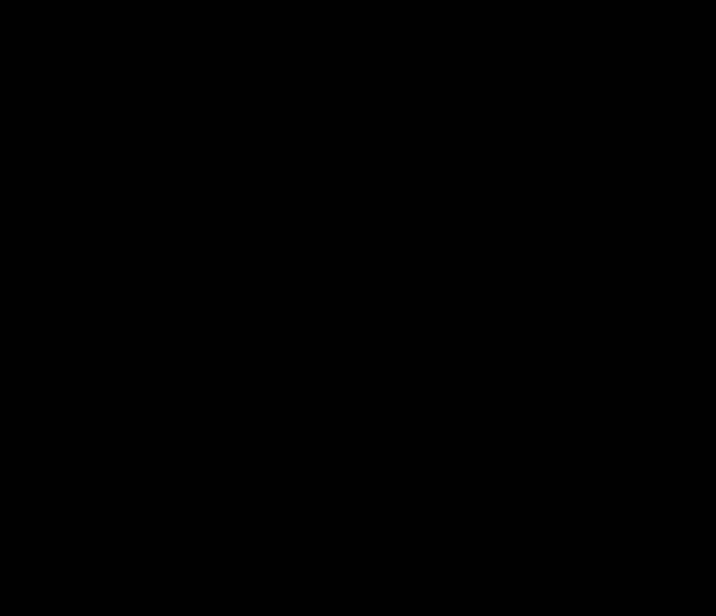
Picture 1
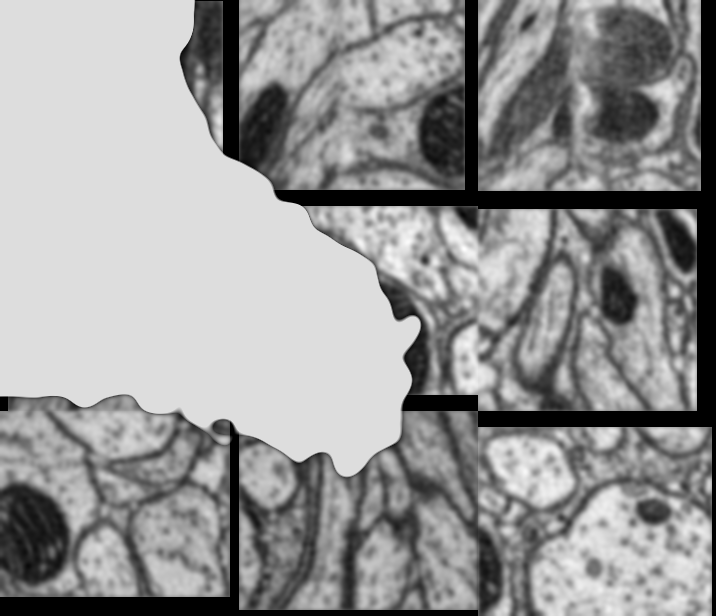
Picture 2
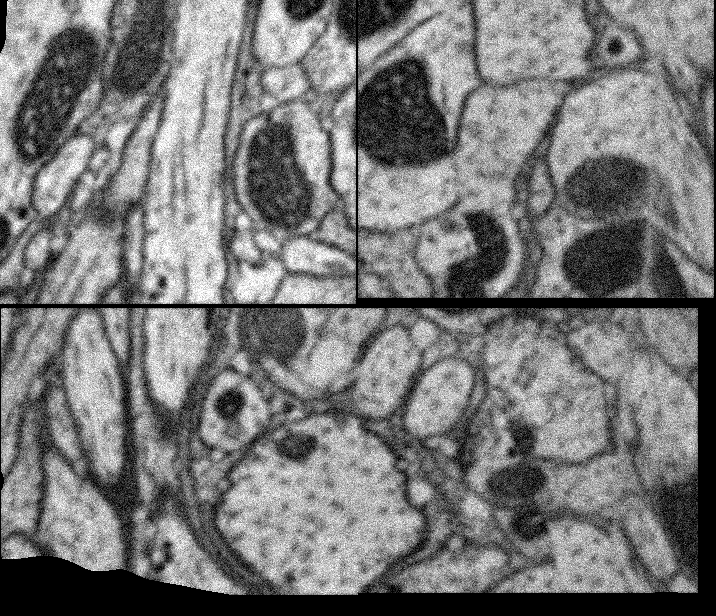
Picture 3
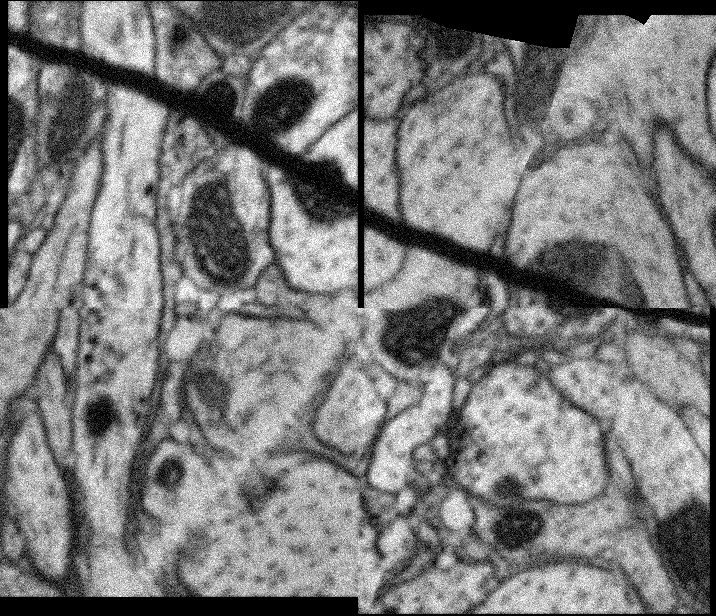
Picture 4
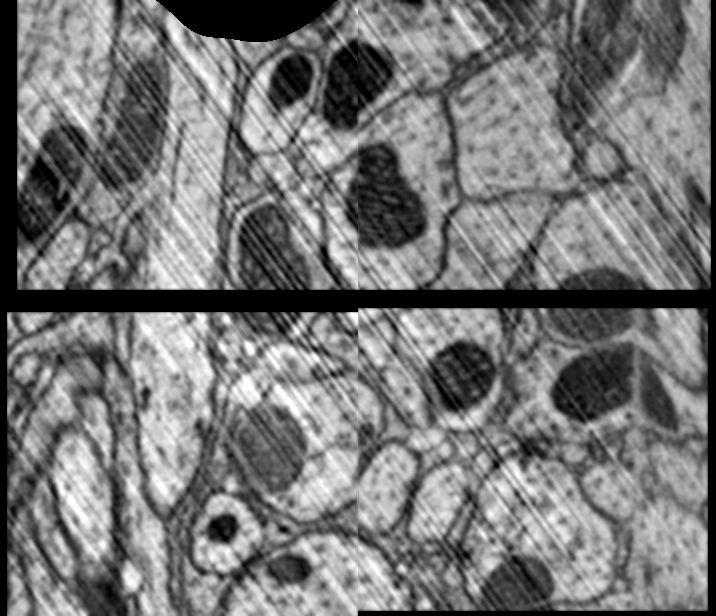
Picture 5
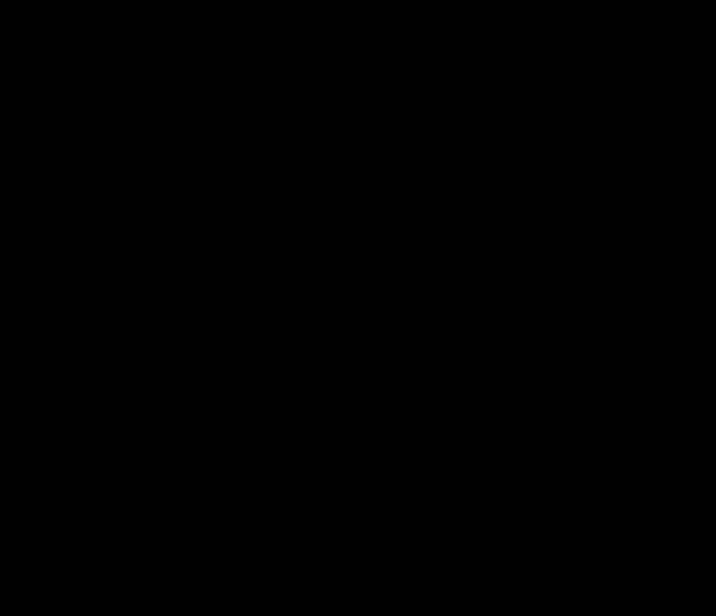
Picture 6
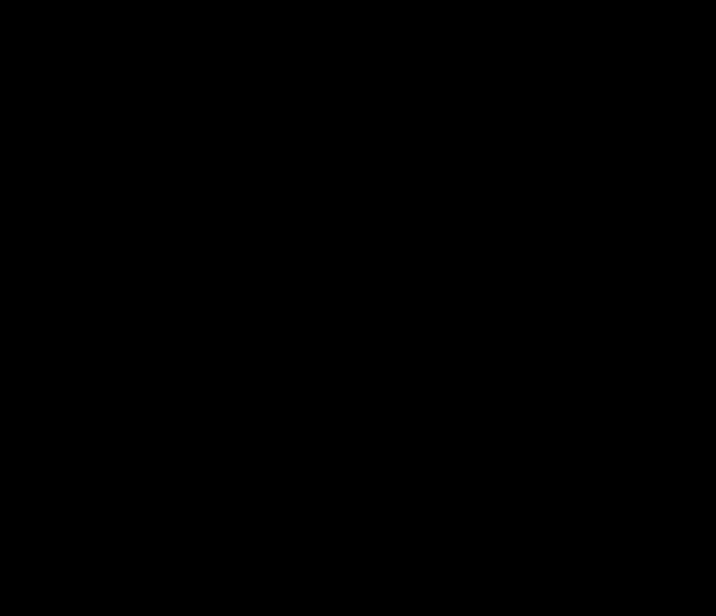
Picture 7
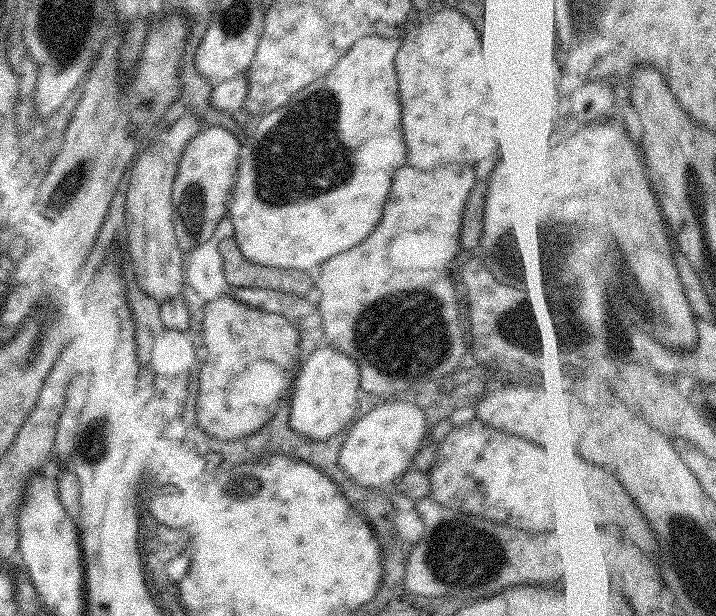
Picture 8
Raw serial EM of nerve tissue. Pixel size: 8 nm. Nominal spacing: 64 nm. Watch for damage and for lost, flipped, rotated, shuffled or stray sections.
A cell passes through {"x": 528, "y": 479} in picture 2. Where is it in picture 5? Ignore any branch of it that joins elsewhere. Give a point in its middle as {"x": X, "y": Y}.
{"x": 435, "y": 504}

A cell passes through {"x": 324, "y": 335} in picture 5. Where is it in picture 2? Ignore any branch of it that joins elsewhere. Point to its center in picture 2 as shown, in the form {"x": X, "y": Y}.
{"x": 172, "y": 464}

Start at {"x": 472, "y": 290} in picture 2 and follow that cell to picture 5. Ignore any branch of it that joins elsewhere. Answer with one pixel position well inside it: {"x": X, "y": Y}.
{"x": 266, "y": 172}

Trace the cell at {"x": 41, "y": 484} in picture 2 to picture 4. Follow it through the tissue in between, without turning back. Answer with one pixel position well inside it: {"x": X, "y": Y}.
{"x": 422, "y": 323}

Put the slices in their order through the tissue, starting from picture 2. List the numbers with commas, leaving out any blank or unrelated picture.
2, 8, 4, 3, 5

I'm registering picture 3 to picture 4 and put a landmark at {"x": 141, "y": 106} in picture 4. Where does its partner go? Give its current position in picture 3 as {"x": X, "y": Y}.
{"x": 209, "y": 51}

